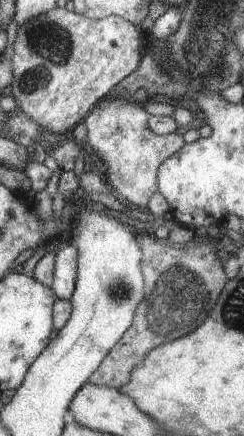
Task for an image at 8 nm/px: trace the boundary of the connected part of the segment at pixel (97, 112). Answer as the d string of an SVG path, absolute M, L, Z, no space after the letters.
M116 96L99 102L83 120L87 127L84 146L95 150L99 160L107 168L103 175L116 197L121 197L133 206L139 206L141 214L146 212L151 196L159 192L159 168L165 160L183 148L183 138L177 131L158 135L147 126L149 114L133 101L117 99Z

